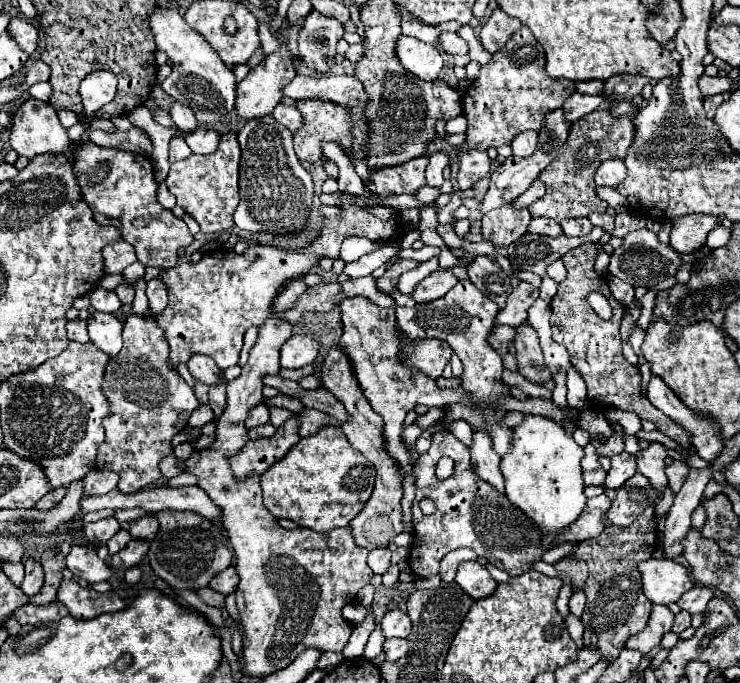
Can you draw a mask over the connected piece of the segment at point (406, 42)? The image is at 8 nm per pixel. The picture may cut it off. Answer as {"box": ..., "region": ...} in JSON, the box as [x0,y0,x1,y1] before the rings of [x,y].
{"box":[398,35,442,81],"region":[[[402,35],[398,39],[398,59],[406,71],[418,75],[424,81],[436,81],[442,69],[442,55],[434,45],[422,43],[414,37]]]}

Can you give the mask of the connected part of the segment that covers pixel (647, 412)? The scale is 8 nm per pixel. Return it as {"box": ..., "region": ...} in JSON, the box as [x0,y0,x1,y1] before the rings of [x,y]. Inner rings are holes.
{"box":[552,243,692,447],"region":[[[584,243],[562,255],[566,265],[568,277],[558,285],[558,293],[552,299],[552,339],[564,345],[572,357],[572,367],[584,377],[588,387],[588,401],[592,409],[606,411],[606,409],[622,409],[632,411],[640,419],[648,419],[656,425],[656,429],[670,439],[674,439],[680,447],[692,447],[692,435],[674,419],[658,411],[644,395],[642,395],[642,375],[638,365],[630,365],[622,355],[622,339],[620,339],[620,321],[626,313],[624,305],[612,297],[606,277],[594,271],[596,247],[594,243]],[[592,291],[600,291],[612,305],[612,319],[600,319],[588,305],[586,297]]]}

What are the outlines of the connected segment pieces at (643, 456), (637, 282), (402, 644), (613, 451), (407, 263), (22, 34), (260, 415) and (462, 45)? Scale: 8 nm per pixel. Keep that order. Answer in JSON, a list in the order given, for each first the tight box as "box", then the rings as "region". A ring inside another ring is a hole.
[{"box":[636,441,668,495],"region":[[[652,441],[648,449],[644,449],[636,455],[638,457],[638,471],[644,473],[650,479],[650,483],[654,483],[660,489],[660,495],[668,483],[666,473],[664,473],[666,455],[668,455],[668,449],[660,441]]]},{"box":[608,229,712,287],"region":[[[644,229],[644,231],[634,231],[634,233],[628,233],[628,235],[624,237],[624,245],[618,247],[618,249],[614,251],[614,255],[610,257],[610,267],[608,267],[608,271],[610,271],[614,277],[618,277],[618,279],[630,283],[632,287],[654,287],[654,285],[666,281],[666,277],[674,277],[674,275],[678,273],[678,269],[684,265],[684,259],[682,259],[682,257],[686,257],[686,255],[690,255],[690,257],[694,259],[692,271],[700,271],[700,269],[706,265],[706,261],[712,257],[712,249],[704,245],[704,247],[692,251],[692,253],[680,253],[680,251],[676,251],[674,247],[660,243],[658,237],[656,237],[656,233],[652,233],[652,231],[648,231],[648,229]]]},{"box":[384,639,408,661],"region":[[[386,639],[384,653],[388,661],[398,661],[408,653],[408,639]]]},{"box":[590,427,624,457],"region":[[[614,427],[616,429],[616,435],[606,439],[604,443],[598,439],[598,437],[590,437],[590,443],[596,447],[596,453],[600,457],[614,457],[618,453],[624,451],[624,441],[622,441],[622,429],[620,427]]]},{"box":[376,259,420,293],"region":[[[400,259],[396,261],[392,267],[386,269],[386,273],[376,279],[376,287],[382,291],[382,293],[392,293],[396,291],[396,285],[398,285],[398,277],[410,269],[416,269],[420,263],[414,261],[414,259]]]},{"box":[8,17,38,55],"region":[[[14,17],[8,25],[8,31],[14,35],[14,39],[18,39],[18,45],[22,47],[22,51],[26,51],[28,55],[32,55],[36,51],[36,47],[38,47],[38,29],[32,23]]]},{"box":[246,403,270,429],"region":[[[260,403],[260,405],[256,405],[256,407],[250,411],[250,415],[248,415],[248,419],[246,419],[246,427],[252,429],[252,427],[266,425],[266,423],[270,423],[270,409],[268,409],[264,403]]]},{"box":[438,31,468,55],"region":[[[442,31],[440,37],[438,37],[438,43],[440,43],[440,49],[442,49],[444,53],[450,53],[450,55],[466,55],[466,53],[468,53],[466,41],[460,39],[456,33]]]}]

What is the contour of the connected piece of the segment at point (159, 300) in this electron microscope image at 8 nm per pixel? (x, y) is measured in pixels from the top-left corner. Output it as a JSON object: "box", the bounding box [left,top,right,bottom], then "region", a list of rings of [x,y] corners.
{"box":[146,277,168,315],"region":[[[158,277],[148,281],[146,295],[148,295],[148,303],[150,303],[150,309],[154,311],[154,315],[158,315],[158,311],[162,311],[166,307],[166,303],[168,303],[168,287]]]}

